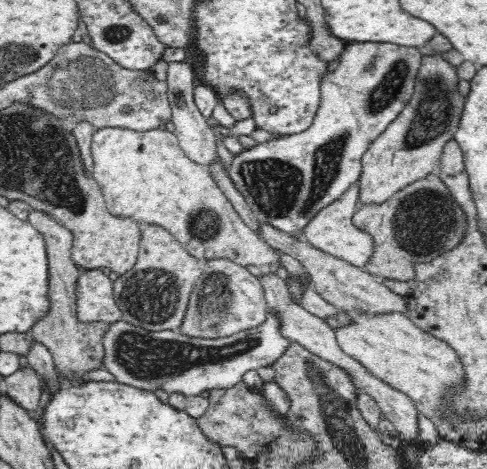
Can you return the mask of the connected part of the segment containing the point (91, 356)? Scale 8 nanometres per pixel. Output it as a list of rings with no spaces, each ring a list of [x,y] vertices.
[[[31,209],[27,221],[43,236],[48,264],[47,294],[48,309],[30,328],[28,335],[45,343],[51,351],[55,367],[61,376],[80,377],[85,371],[101,368],[104,346],[102,334],[108,325],[99,322],[81,323],[76,317],[75,285],[83,269],[72,259],[73,234],[62,225],[51,213],[39,209]]]

